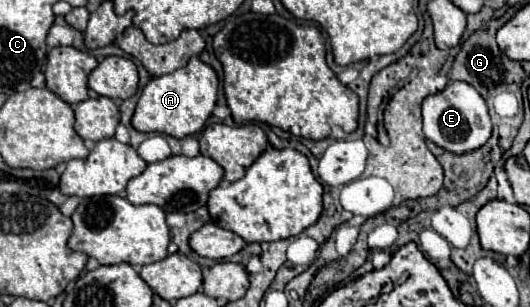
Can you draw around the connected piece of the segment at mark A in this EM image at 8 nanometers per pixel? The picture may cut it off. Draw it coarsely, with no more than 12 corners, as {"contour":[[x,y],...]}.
{"contour":[[194,56],[152,78],[132,116],[138,132],[196,134],[212,114],[216,72]]}

